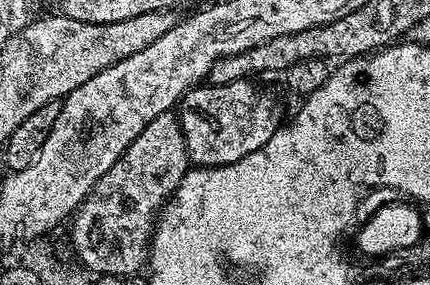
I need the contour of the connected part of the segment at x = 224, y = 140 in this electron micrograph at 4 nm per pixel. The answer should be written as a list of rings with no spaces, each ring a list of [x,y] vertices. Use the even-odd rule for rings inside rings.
[[[225,81],[222,85],[201,83],[187,90],[179,102],[179,120],[181,134],[185,140],[185,152],[189,160],[197,167],[212,167],[214,165],[233,165],[239,159],[251,155],[251,151],[259,151],[271,135],[281,128],[281,105],[269,93],[260,93],[249,81]]]

